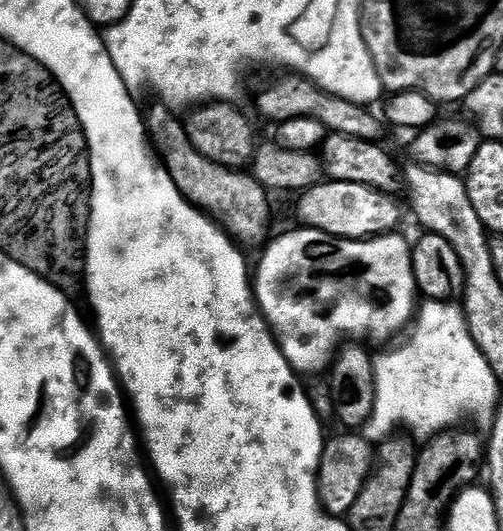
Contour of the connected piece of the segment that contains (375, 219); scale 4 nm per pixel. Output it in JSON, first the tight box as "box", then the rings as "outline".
{"box":[297,179,401,239],"outline":[[[326,179],[320,185],[304,190],[297,201],[297,217],[307,229],[318,229],[332,237],[364,239],[392,233],[401,221],[397,197],[381,193],[363,183],[347,183]]]}

